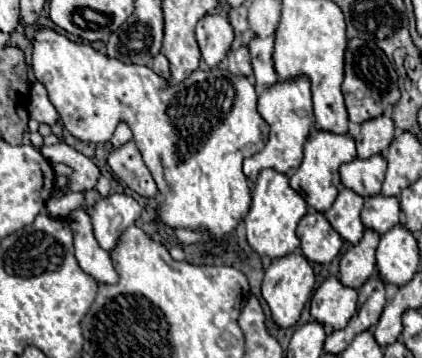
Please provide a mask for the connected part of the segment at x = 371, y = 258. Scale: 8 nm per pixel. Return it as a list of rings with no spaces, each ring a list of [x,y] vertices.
[[[365,230],[361,242],[349,248],[339,262],[339,280],[349,288],[361,288],[375,274],[375,250],[379,236],[373,230]]]

